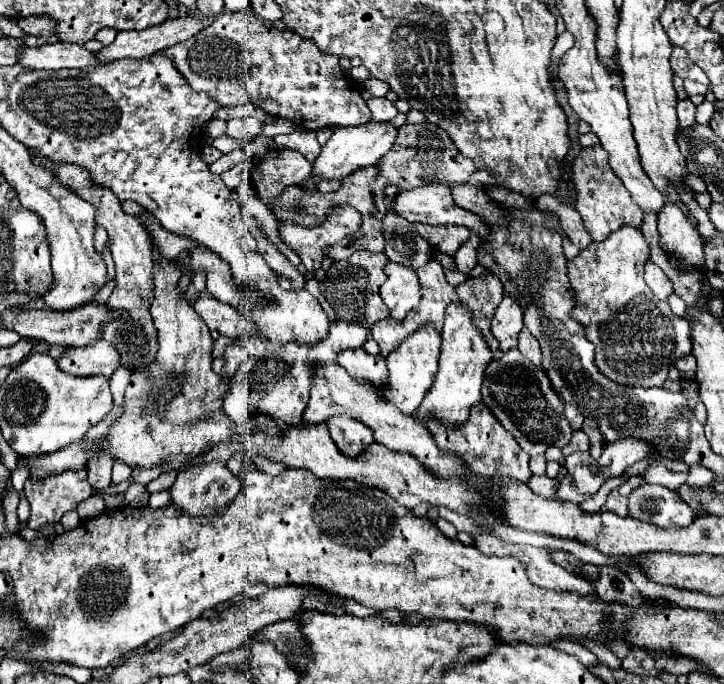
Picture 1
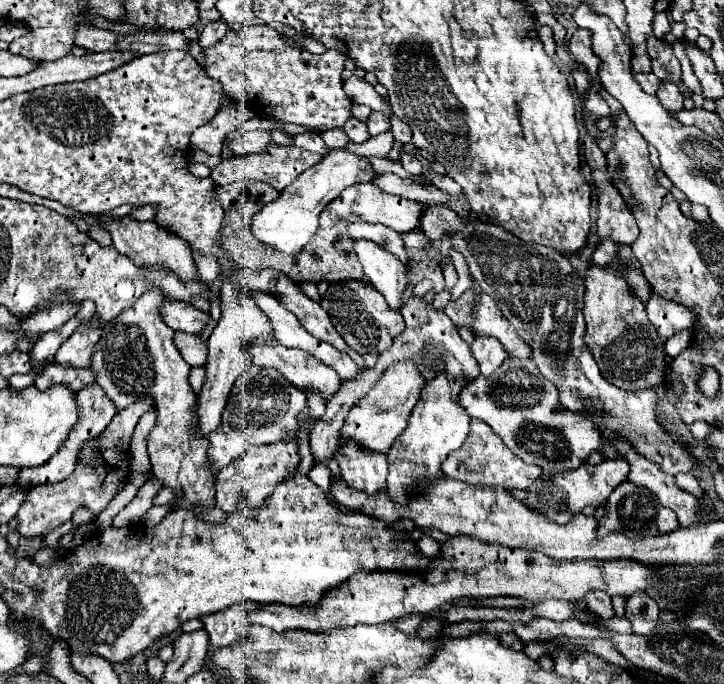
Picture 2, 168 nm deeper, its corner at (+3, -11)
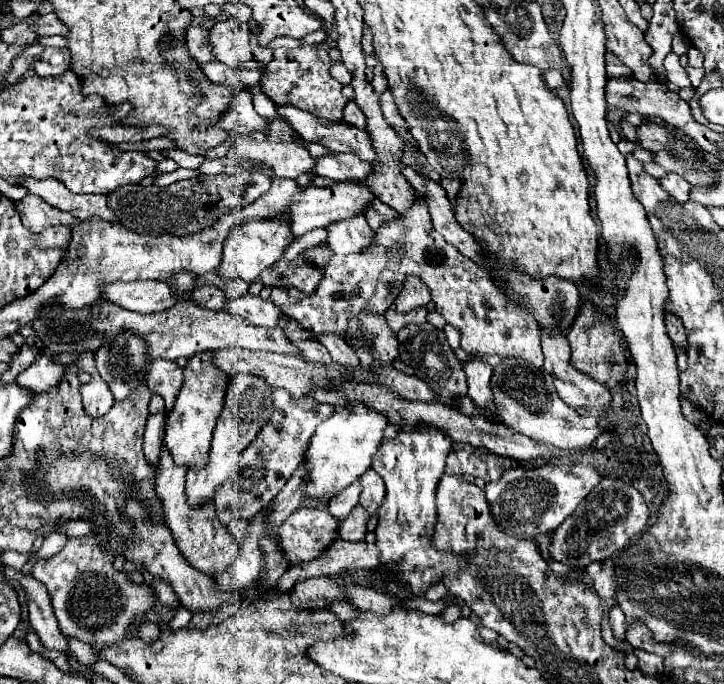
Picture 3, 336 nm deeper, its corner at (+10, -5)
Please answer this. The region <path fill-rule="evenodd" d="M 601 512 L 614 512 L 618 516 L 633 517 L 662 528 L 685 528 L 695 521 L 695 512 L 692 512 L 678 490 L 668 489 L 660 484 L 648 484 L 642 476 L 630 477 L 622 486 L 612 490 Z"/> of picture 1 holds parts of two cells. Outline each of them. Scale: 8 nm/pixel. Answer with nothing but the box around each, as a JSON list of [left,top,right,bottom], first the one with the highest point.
[[601,476,646,517],[630,483,695,528]]

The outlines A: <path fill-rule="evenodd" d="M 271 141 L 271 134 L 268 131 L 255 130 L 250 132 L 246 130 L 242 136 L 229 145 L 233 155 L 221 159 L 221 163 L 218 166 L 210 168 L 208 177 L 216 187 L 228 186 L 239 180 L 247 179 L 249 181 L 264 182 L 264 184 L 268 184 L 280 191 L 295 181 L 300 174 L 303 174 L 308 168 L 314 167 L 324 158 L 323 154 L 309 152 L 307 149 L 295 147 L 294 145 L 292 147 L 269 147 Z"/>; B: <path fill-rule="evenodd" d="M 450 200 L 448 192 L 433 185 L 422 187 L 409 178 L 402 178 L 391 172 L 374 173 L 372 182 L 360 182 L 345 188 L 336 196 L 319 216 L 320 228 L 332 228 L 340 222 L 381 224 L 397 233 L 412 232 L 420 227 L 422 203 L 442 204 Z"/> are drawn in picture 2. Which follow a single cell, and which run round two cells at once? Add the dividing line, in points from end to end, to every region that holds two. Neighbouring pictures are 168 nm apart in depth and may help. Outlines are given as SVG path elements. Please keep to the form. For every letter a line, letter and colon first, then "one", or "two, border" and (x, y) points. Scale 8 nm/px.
A: two, border (268, 147), (257, 152), (233, 154)
B: two, border (371, 182), (383, 191), (401, 195), (420, 204)

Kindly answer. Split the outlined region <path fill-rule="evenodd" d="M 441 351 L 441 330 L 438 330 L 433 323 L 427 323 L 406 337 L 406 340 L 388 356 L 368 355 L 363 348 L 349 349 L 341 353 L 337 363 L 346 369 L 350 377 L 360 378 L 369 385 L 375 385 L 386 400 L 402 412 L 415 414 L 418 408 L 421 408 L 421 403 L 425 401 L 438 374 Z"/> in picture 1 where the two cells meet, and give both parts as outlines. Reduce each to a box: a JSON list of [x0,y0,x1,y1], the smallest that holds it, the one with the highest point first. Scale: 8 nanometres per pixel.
[[380,323,442,414],[337,348,389,391]]

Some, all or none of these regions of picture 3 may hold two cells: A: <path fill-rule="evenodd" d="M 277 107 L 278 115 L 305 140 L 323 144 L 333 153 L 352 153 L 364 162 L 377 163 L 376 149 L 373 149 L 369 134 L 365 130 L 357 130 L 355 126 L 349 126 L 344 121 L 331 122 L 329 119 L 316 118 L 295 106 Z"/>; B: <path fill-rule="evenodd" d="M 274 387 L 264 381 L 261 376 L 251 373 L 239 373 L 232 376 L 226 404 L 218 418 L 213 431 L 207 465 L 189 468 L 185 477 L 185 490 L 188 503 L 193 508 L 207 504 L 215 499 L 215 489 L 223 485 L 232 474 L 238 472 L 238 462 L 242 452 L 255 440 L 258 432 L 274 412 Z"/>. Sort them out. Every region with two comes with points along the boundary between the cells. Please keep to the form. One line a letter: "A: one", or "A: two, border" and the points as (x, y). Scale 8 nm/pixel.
A: one
B: one

